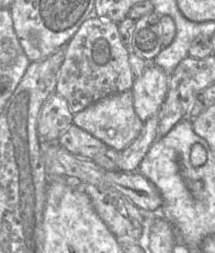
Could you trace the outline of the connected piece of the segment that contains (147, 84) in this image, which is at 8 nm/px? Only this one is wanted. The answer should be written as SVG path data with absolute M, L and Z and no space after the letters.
M148 63L143 74L135 78L131 91L142 122L158 114L168 92L168 77L160 67Z

